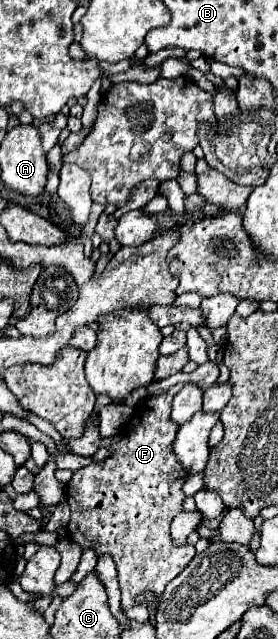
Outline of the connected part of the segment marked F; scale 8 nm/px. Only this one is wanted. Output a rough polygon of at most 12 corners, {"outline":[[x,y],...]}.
{"outline":[[150,397],[66,495],[70,539],[114,557],[122,607],[160,597],[194,557],[172,399]]}

